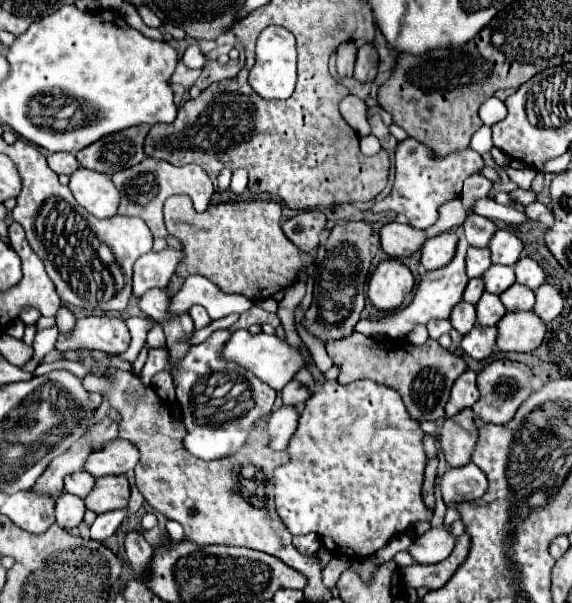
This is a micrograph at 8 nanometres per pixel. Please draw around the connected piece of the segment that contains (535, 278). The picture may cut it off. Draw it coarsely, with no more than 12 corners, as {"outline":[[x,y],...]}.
{"outline":[[527,255],[515,263],[517,283],[533,291],[545,283],[543,269]]}

